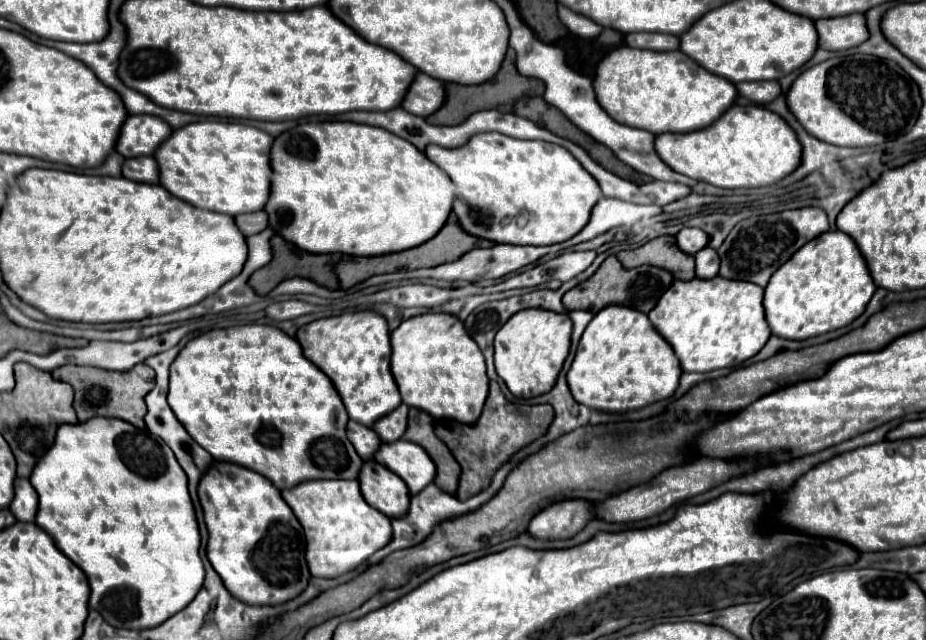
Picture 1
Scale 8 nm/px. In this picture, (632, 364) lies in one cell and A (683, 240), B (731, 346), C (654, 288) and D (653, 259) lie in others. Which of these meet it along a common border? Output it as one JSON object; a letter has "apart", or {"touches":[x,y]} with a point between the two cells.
{"A":"apart","B":{"touches":[666,340]},"C":{"touches":[623,305]},"D":"apart"}

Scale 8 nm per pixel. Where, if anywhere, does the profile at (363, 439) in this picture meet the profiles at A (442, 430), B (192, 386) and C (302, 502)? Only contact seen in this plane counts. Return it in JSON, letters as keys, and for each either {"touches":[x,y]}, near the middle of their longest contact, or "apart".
{"A":"apart","B":{"touches":[351,442]},"C":"apart"}

